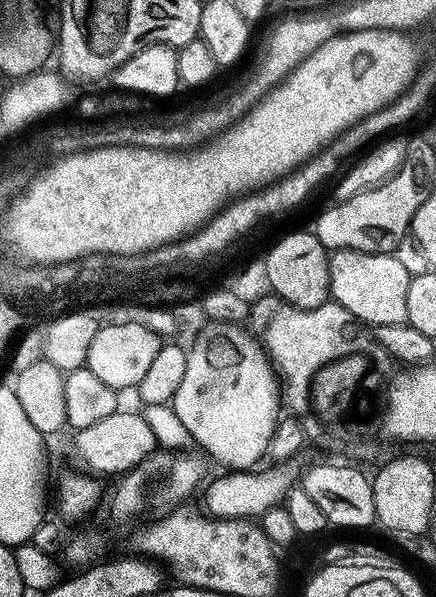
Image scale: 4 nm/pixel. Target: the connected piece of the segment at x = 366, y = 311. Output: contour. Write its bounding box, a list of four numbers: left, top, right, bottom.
[328,251,412,328]

